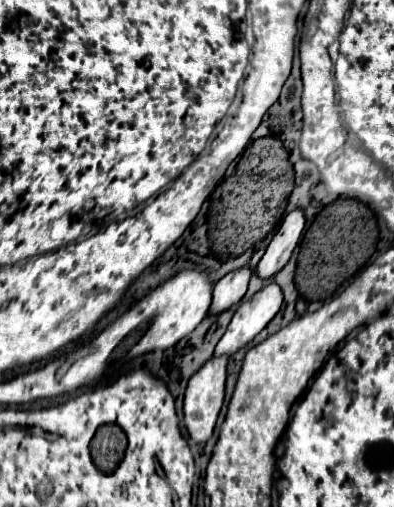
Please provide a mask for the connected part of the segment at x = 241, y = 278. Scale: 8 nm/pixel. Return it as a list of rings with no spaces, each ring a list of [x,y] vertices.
[[[239,268],[235,272],[225,274],[213,290],[213,302],[209,308],[209,314],[223,314],[225,310],[229,310],[233,304],[239,304],[241,298],[247,292],[247,282],[251,278],[253,270],[249,268]]]

